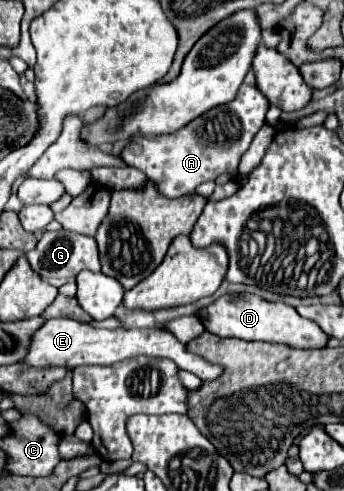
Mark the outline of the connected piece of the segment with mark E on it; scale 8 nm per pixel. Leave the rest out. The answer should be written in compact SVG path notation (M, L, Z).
M53 318L47 320L35 334L29 344L29 352L25 356L25 364L35 368L51 368L51 366L65 366L69 370L77 366L89 366L89 364L117 364L121 360L133 358L133 356L153 356L153 358L169 358L179 368L193 372L201 380L215 380L221 374L219 366L205 364L201 356L195 356L185 350L185 344L181 344L169 330L151 330L151 328L135 328L135 330L97 330L89 324L71 320L71 318Z

